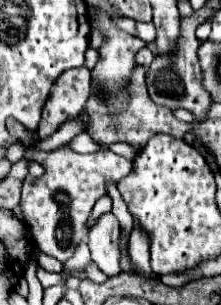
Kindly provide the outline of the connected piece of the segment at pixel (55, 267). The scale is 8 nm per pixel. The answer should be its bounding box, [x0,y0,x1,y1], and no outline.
[36,252,62,272]

